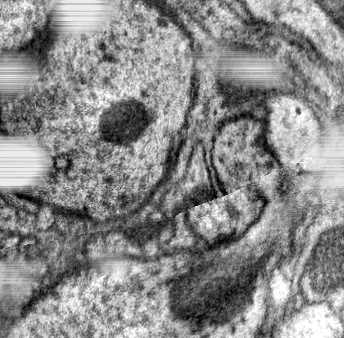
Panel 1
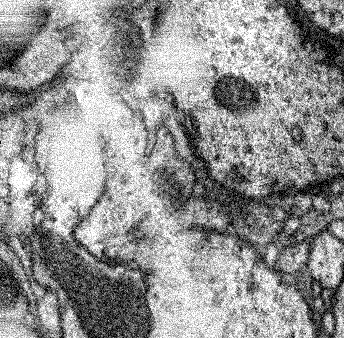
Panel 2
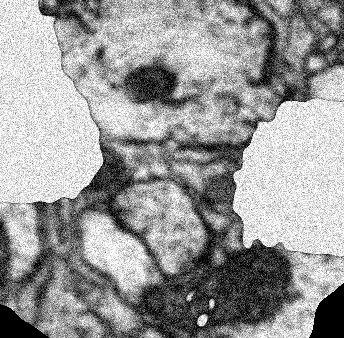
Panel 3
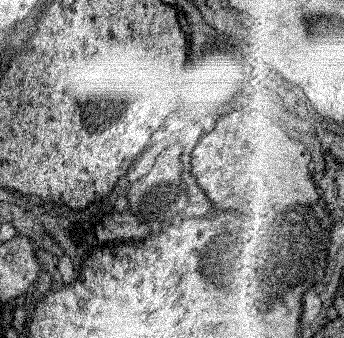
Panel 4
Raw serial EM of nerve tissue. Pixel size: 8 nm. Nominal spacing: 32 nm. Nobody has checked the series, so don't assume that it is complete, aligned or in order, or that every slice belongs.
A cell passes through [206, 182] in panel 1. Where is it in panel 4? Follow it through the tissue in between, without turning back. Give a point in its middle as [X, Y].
[154, 196]

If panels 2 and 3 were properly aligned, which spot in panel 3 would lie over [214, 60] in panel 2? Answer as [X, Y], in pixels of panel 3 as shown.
[108, 81]

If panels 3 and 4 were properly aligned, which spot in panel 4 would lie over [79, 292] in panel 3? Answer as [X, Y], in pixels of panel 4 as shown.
[336, 160]

